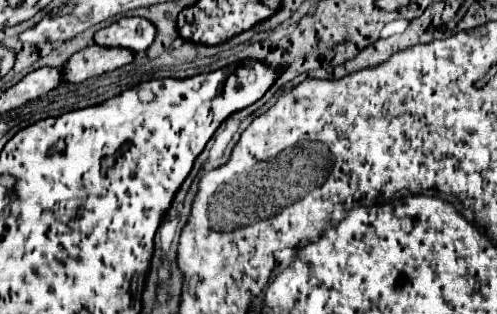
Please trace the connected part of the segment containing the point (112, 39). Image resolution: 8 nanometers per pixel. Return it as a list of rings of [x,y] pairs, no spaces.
[[[122,17],[120,21],[100,29],[94,35],[94,43],[102,47],[124,47],[134,53],[146,51],[156,37],[156,29],[148,19]]]

